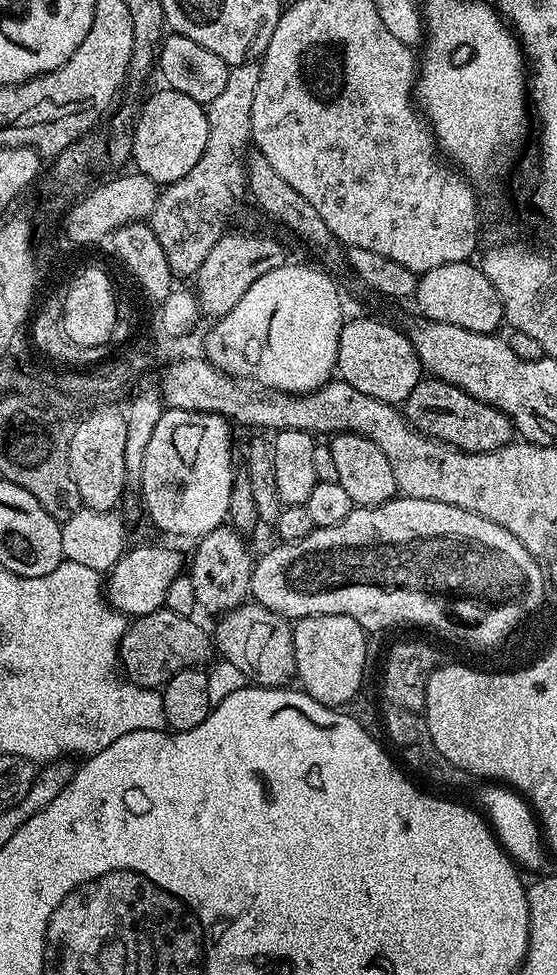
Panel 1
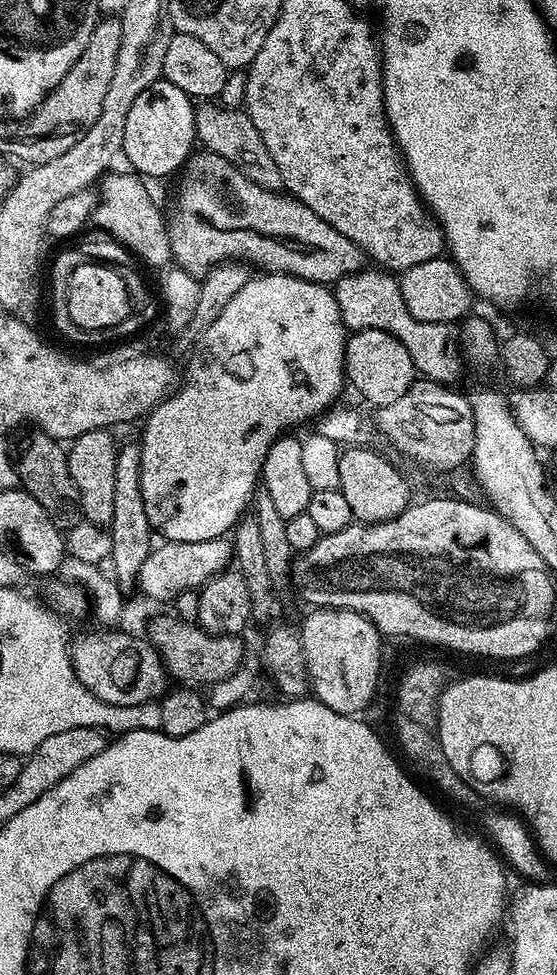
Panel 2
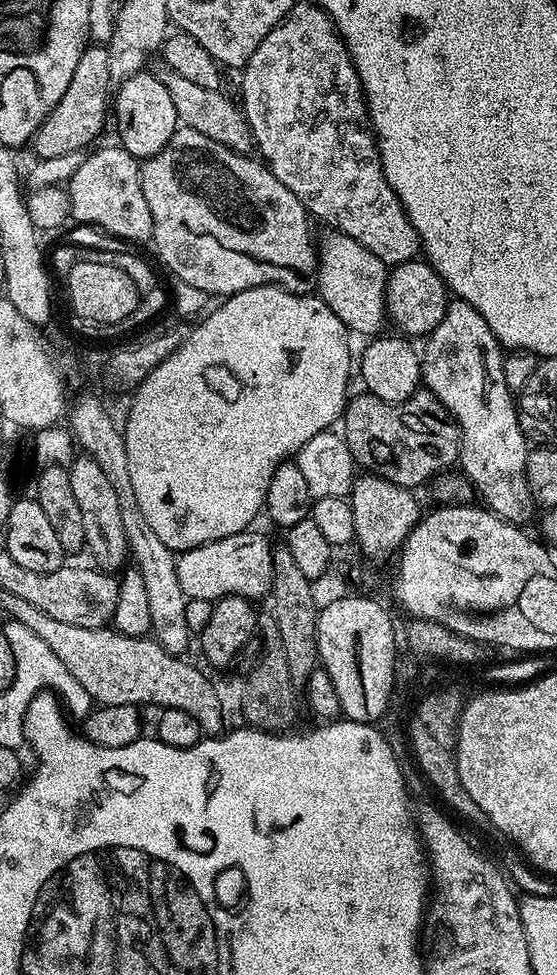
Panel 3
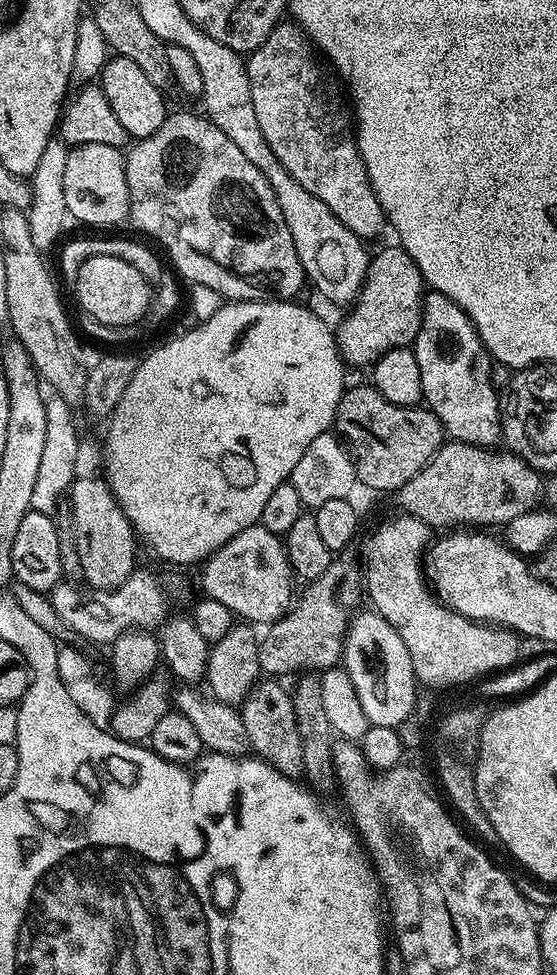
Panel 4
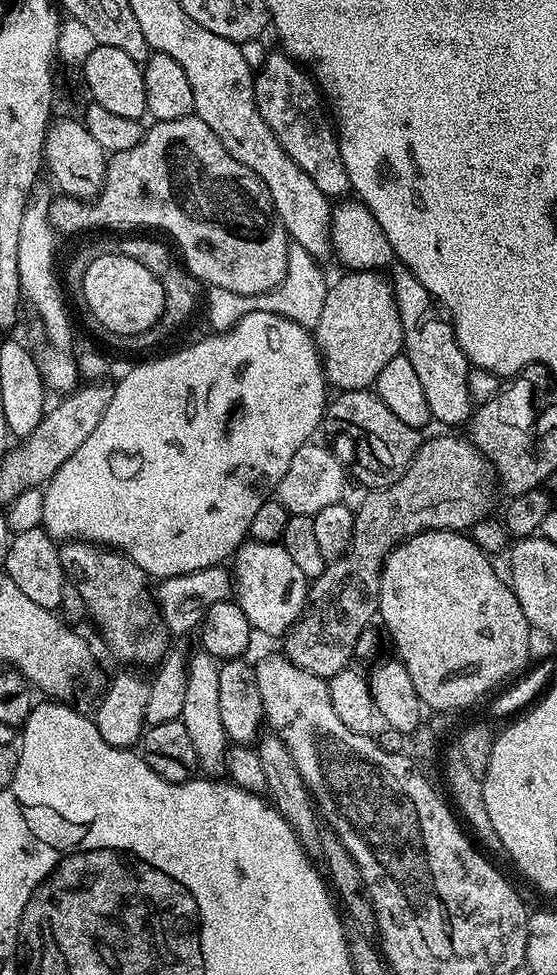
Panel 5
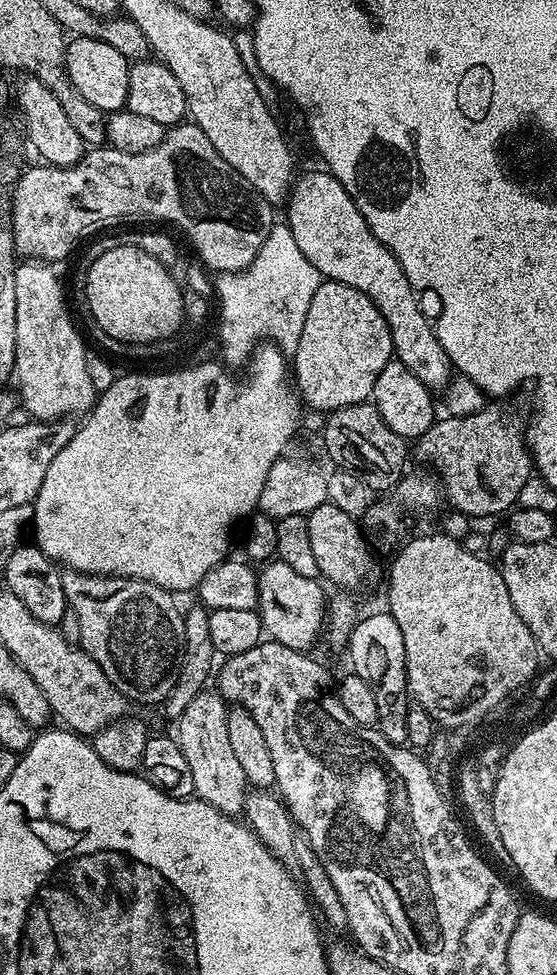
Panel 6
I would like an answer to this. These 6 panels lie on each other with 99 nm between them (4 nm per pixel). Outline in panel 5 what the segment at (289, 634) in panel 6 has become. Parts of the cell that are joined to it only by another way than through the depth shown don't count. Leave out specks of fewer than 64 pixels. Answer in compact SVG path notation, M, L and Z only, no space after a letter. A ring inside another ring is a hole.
M249 539L236 549L234 557L234 599L242 606L242 614L250 618L257 633L283 637L304 615L310 581L286 554L283 543L267 544Z

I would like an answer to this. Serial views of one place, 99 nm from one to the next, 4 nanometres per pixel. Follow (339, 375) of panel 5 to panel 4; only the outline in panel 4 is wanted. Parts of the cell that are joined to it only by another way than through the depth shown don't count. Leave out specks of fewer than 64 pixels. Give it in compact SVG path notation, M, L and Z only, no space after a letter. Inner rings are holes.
M399 246L384 248L373 255L368 262L368 273L355 304L335 329L336 344L344 358L345 365L365 364L371 366L380 355L395 348L407 348L415 345L416 335L424 323L424 305L422 297L426 285L414 258L406 254Z

